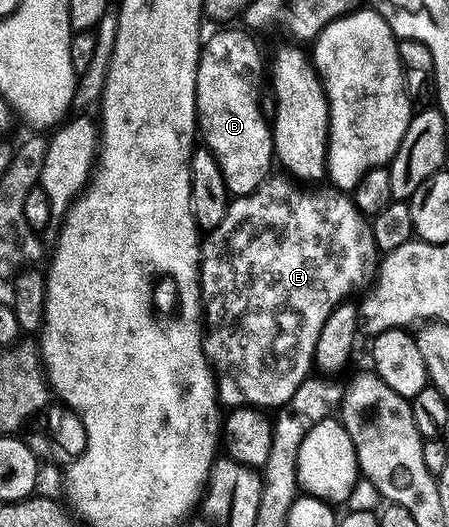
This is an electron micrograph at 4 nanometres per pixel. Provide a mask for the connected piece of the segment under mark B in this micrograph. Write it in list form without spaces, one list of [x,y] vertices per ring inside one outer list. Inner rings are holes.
[[[217,31],[204,40],[197,66],[197,125],[233,197],[251,194],[270,178],[269,166],[275,163],[271,123],[261,112],[262,90],[261,51],[251,36]]]

